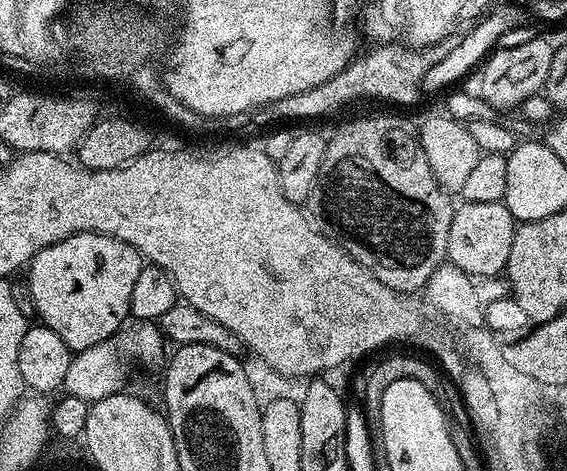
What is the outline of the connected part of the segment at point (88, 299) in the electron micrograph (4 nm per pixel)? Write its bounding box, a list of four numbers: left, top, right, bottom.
[27,232,143,354]

